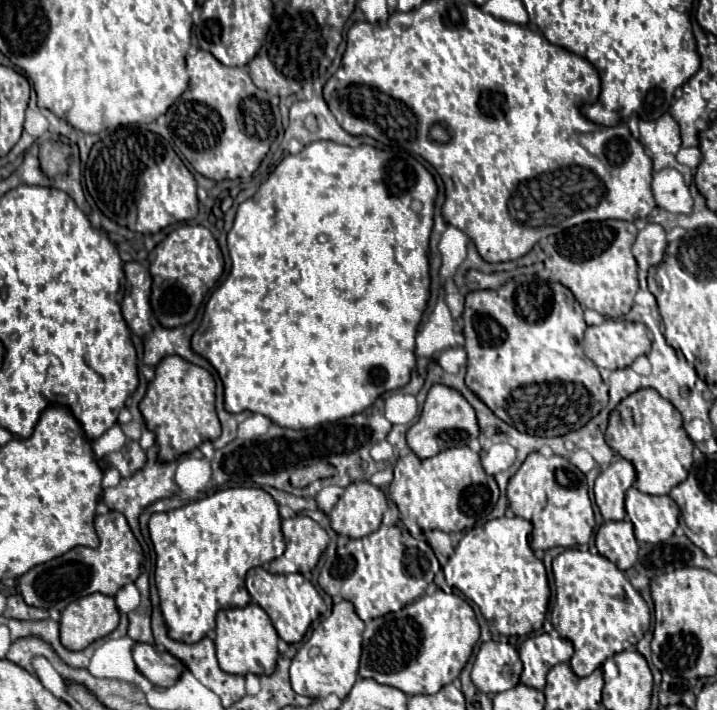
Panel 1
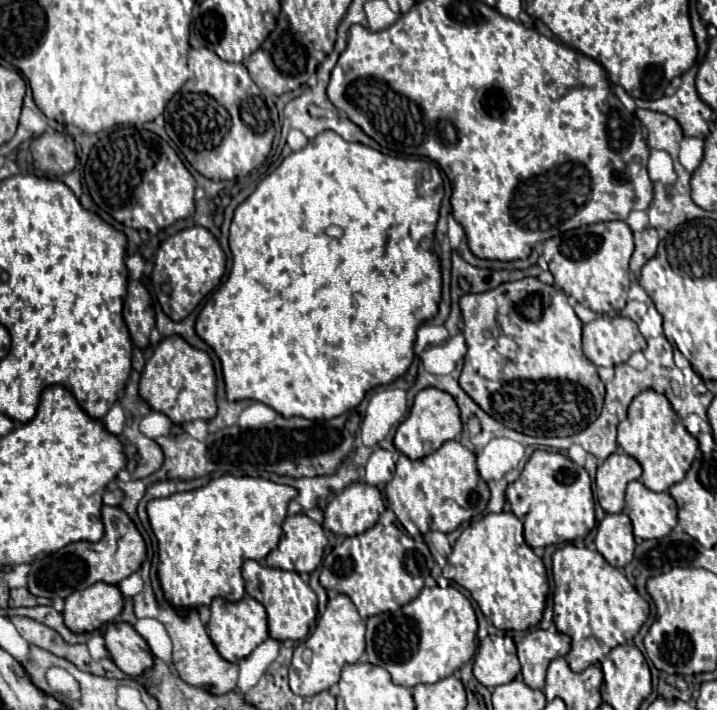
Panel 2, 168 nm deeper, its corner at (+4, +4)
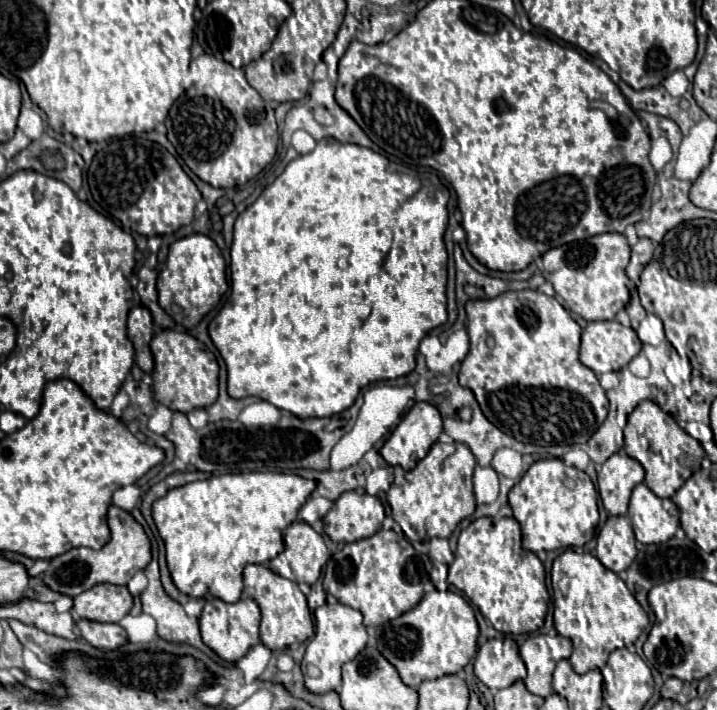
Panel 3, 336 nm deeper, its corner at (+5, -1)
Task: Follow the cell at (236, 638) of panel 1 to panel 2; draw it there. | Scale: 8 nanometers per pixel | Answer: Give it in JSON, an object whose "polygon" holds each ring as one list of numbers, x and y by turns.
{"polygon":[[246,595,244,599,230,603,226,599,216,597,210,605,210,621,208,621,208,635,218,649,220,657,228,663,240,663,246,659,262,641,268,639,268,619,266,609,254,597]]}

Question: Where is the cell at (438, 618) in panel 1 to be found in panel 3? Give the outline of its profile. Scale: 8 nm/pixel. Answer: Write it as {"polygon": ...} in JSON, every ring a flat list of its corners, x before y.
{"polygon":[[433,590,427,592,413,610,377,628,377,648,397,668,407,686,419,688,425,680,463,670,477,652,477,636,479,626,475,612,463,596]]}

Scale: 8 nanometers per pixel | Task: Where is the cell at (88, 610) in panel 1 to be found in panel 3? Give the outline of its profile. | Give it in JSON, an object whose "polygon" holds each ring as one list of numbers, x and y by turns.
{"polygon":[[97,584,73,600,73,612,79,618,95,622,119,622,133,606,133,596,127,586,117,584]]}

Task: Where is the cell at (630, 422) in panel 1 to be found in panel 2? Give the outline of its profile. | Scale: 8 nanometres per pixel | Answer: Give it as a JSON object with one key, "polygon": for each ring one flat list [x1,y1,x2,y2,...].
{"polygon":[[646,389,632,399,628,417,618,425,618,445,642,465,642,483,658,493,668,491,674,483,684,479,698,451,698,441,680,423,670,401,652,389]]}

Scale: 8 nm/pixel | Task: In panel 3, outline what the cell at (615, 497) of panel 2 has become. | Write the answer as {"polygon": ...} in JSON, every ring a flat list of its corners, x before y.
{"polygon":[[617,452,603,462,597,478,605,510,609,514,627,514,629,496,645,480,645,470,631,456]]}

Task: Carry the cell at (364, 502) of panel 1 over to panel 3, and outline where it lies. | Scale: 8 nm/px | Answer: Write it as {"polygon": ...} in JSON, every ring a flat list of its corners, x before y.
{"polygon":[[351,490,335,500,323,524,325,534,333,542,357,542,373,536,381,528,383,518,385,512,379,498]]}

